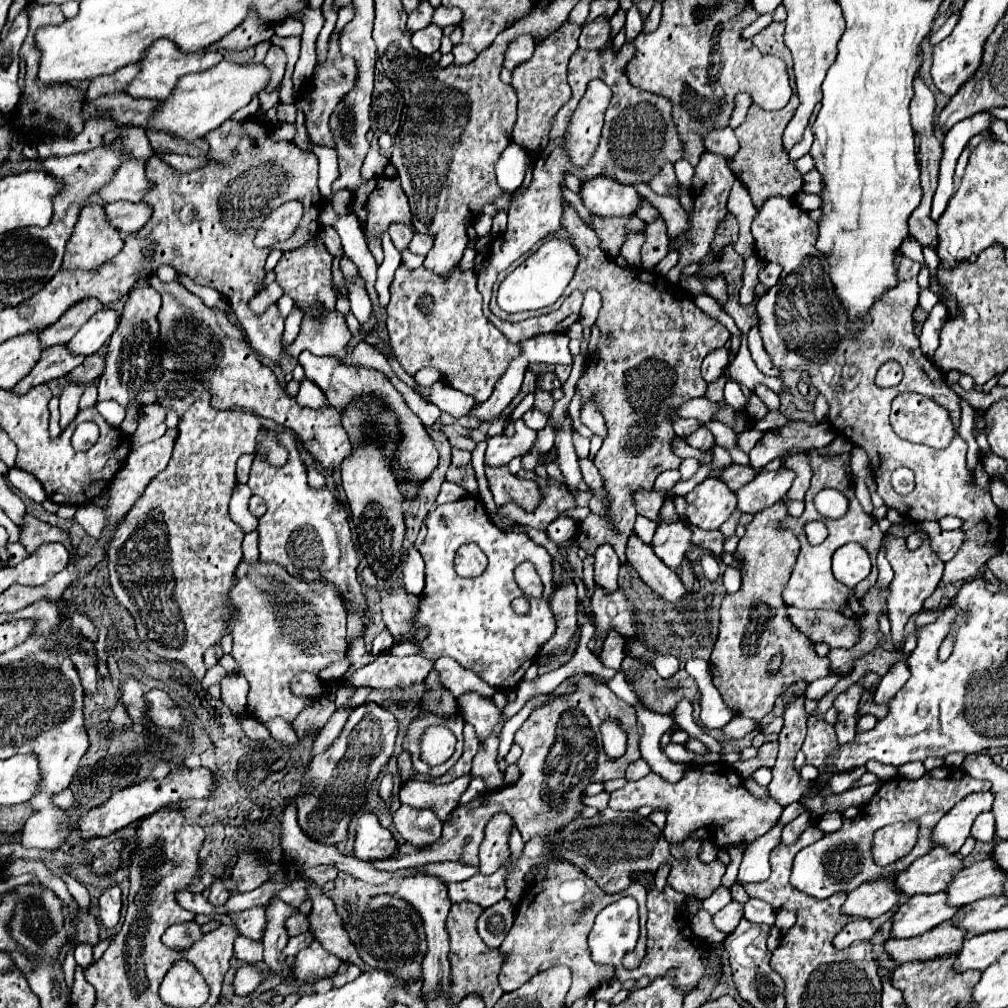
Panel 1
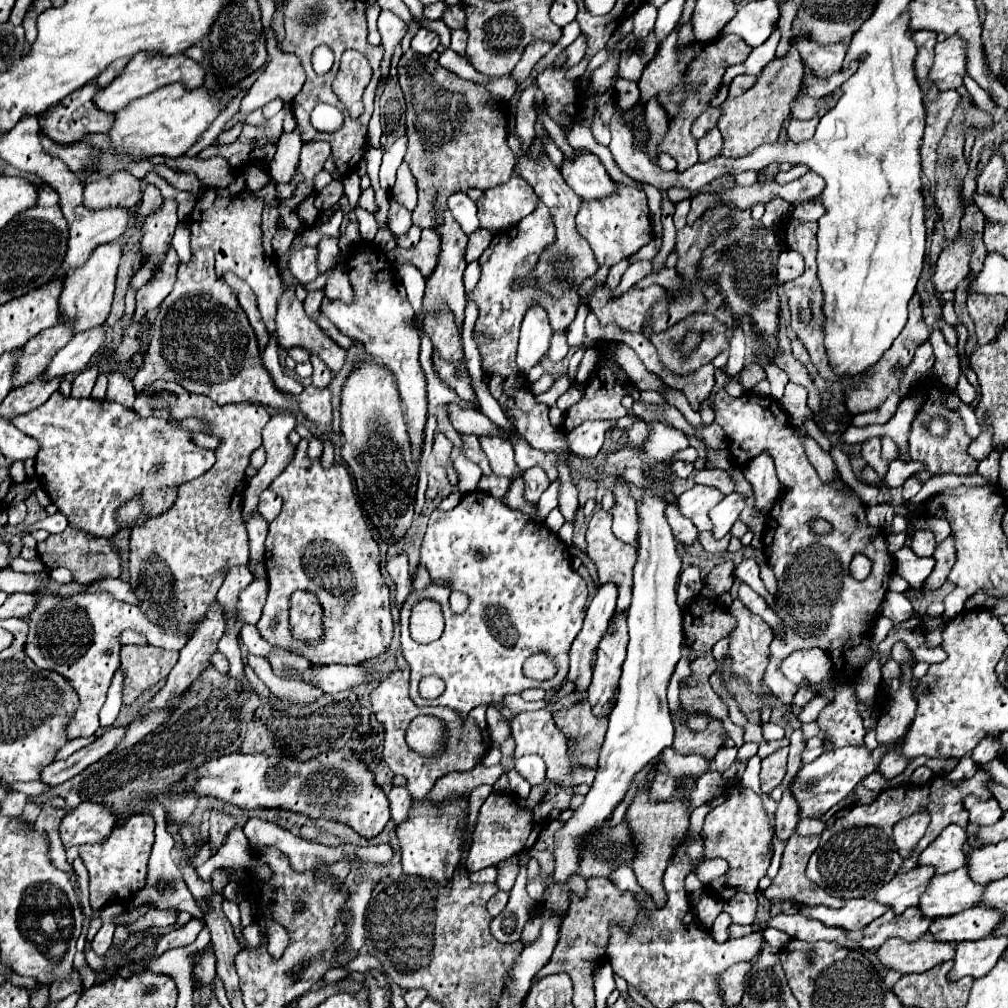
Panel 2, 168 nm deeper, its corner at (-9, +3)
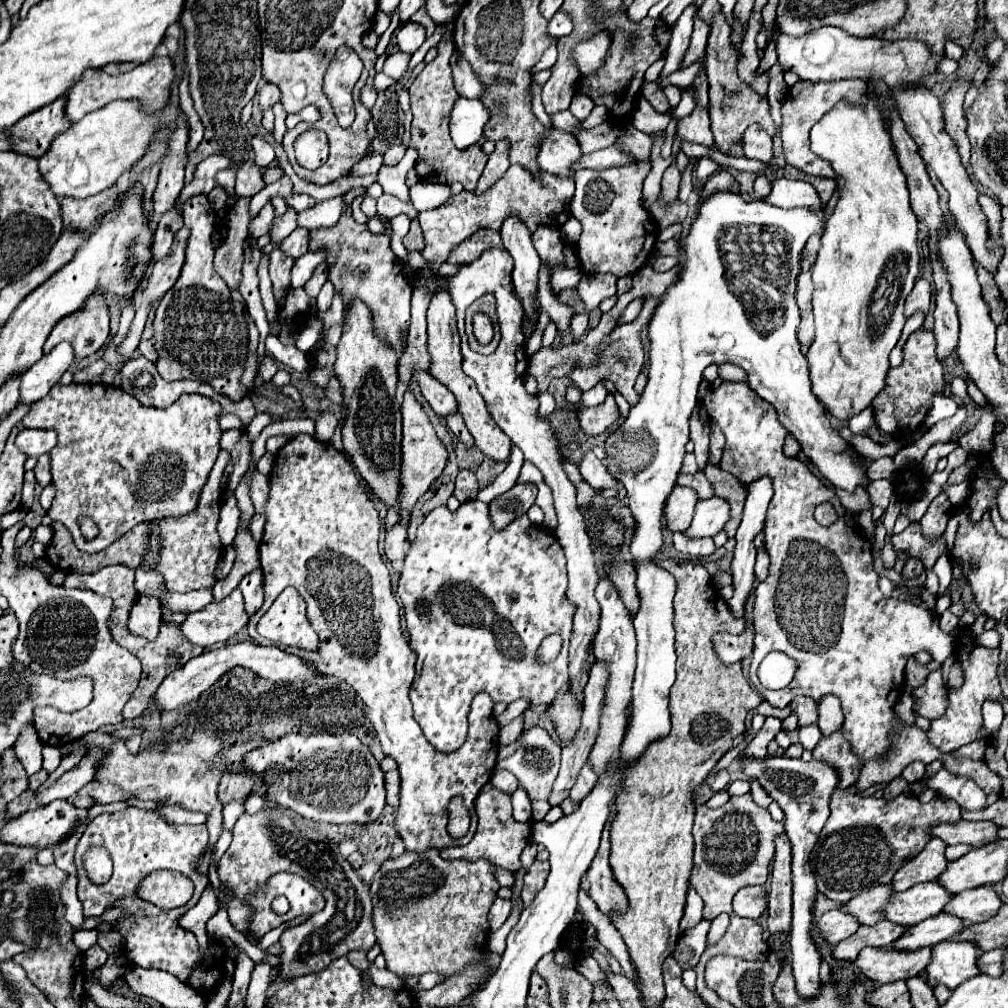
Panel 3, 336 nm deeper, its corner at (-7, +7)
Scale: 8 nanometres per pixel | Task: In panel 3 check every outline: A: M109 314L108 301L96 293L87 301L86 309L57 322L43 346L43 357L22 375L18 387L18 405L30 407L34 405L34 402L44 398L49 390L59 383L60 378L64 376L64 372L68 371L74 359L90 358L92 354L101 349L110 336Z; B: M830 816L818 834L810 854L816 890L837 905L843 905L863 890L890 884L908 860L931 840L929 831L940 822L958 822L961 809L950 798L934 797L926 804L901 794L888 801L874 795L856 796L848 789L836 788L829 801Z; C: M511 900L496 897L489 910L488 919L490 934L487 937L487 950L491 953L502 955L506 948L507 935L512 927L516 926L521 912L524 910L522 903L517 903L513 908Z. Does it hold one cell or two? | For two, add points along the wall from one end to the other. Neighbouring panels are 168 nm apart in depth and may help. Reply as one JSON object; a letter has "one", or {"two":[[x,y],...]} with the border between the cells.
{"A":{"two":[[43,355],[60,342],[66,341],[71,346],[74,358]]},"B":"one","C":{"two":[[512,908],[500,927],[490,931]]}}

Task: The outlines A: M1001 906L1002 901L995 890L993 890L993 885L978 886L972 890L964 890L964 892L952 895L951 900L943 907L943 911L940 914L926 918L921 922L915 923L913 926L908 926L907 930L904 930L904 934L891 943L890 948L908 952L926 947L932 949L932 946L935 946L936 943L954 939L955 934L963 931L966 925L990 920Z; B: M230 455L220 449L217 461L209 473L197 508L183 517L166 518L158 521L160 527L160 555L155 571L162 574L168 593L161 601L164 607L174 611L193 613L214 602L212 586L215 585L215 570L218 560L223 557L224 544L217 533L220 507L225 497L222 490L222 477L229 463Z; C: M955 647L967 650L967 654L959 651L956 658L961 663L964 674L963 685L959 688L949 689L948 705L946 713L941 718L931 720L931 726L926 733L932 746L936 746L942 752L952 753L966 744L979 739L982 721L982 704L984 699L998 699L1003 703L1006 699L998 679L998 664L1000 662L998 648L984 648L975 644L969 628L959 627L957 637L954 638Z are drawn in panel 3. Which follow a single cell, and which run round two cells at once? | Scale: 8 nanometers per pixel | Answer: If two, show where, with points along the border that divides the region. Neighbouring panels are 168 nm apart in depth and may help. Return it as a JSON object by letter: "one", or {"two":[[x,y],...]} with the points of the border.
{"A":{"two":[[941,911],[950,913],[966,924]]},"B":{"two":[[211,587],[203,587],[184,593],[168,591]]},"C":"one"}

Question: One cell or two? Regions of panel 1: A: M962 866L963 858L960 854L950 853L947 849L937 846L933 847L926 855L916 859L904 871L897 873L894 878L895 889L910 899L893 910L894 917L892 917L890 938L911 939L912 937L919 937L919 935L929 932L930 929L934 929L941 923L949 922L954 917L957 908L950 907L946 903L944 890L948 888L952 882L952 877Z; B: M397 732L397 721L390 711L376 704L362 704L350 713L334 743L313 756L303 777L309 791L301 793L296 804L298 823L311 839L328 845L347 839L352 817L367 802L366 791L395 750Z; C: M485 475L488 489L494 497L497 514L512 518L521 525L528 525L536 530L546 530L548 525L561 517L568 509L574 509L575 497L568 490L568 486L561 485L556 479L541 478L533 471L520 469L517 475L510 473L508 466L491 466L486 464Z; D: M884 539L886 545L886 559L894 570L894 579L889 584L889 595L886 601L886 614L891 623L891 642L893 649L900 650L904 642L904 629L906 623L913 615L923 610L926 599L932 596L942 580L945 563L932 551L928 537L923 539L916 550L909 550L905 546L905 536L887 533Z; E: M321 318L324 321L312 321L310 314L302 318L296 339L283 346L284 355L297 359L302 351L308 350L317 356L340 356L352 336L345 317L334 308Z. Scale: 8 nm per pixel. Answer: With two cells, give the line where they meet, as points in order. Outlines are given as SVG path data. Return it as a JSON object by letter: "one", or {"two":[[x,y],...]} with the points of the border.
{"A":{"two":[[943,892],[940,890],[929,894],[914,894],[910,897]]},"B":"one","C":{"two":[[516,476],[531,479],[539,486],[538,504],[531,510],[514,501],[498,506]]},"D":"one","E":"one"}

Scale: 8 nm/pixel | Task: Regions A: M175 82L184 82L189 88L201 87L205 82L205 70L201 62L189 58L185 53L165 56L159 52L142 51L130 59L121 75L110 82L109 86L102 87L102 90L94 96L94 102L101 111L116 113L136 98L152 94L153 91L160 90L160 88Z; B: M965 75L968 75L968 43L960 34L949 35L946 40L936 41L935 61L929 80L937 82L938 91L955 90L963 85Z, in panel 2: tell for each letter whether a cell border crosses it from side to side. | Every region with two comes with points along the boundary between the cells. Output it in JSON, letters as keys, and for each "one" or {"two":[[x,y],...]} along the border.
{"A":"one","B":"one"}

